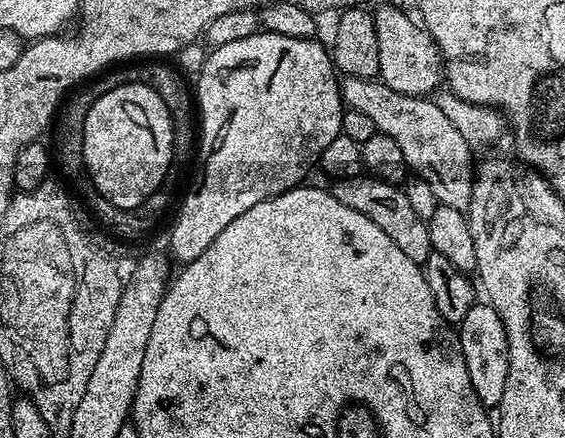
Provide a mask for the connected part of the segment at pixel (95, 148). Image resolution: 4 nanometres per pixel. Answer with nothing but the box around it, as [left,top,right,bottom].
[82,80,174,210]

